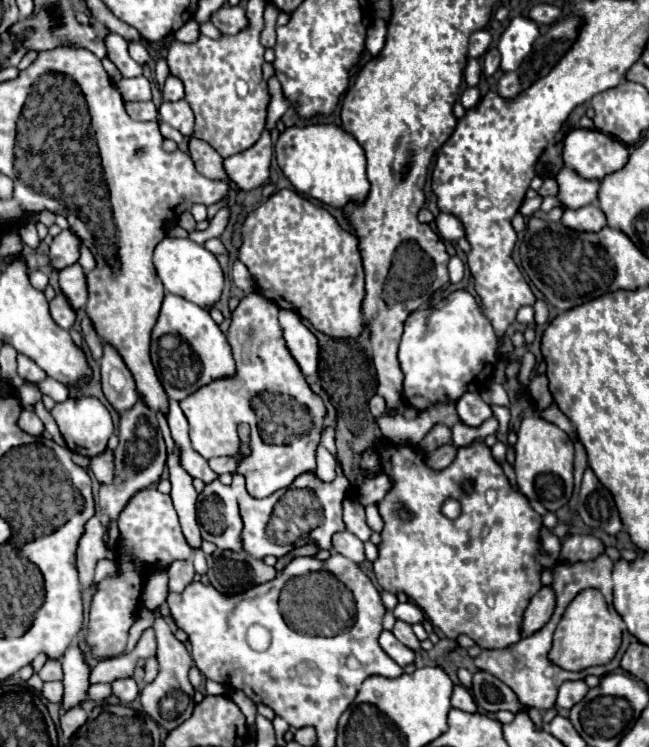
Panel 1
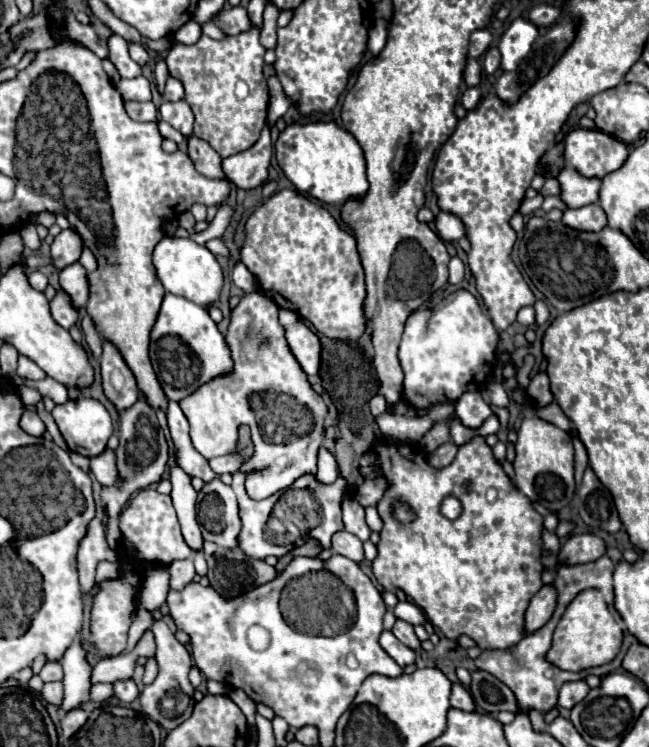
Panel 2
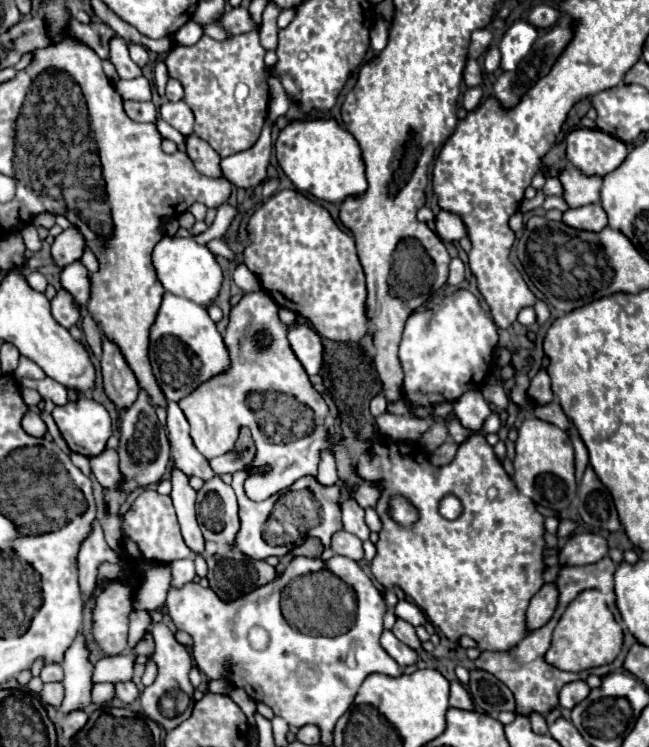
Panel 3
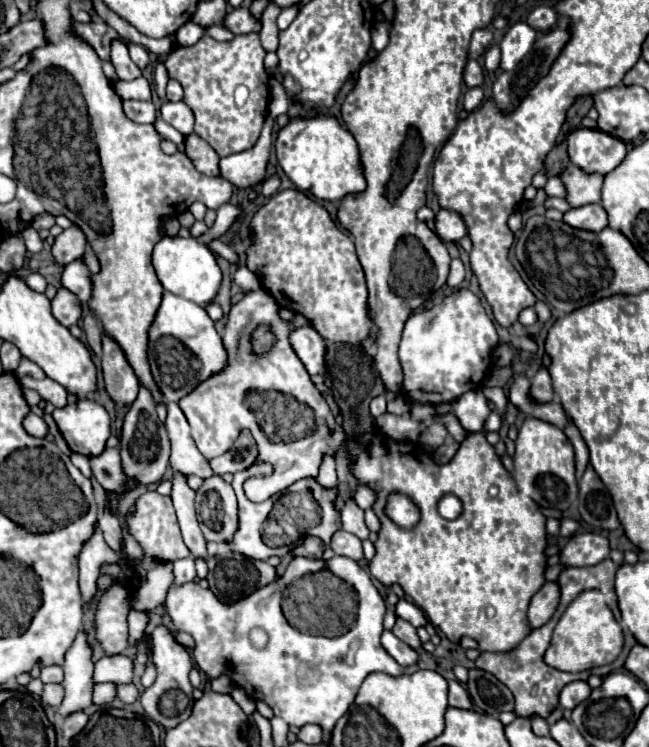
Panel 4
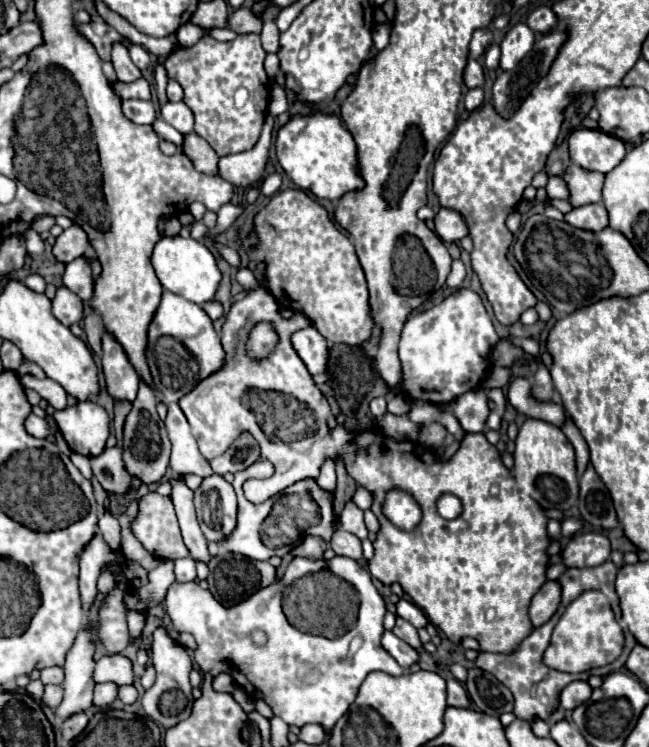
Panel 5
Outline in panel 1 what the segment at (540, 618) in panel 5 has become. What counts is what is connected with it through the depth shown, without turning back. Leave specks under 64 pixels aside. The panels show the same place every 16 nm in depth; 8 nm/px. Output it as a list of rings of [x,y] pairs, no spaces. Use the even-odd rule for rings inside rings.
[[[542,586],[530,600],[526,612],[524,612],[524,622],[522,622],[522,636],[530,636],[536,630],[540,630],[552,616],[556,606],[556,594],[552,586]]]

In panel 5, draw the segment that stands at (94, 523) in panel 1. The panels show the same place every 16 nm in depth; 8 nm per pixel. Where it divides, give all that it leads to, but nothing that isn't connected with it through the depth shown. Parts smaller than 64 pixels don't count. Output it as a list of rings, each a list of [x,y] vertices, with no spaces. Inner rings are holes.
[[[98,534],[90,540],[88,548],[84,548],[80,556],[80,600],[82,600],[82,610],[88,612],[90,606],[94,604],[98,590],[96,590],[96,580],[102,572],[102,566],[114,560],[114,552],[110,546],[104,542],[104,538]]]

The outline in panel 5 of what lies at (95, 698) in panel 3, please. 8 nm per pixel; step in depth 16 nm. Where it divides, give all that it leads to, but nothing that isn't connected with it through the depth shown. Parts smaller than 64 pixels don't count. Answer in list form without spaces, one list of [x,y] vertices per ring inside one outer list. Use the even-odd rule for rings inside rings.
[[[112,682],[96,684],[96,688],[94,688],[94,706],[106,708],[106,706],[110,706],[116,698],[118,698],[118,686],[116,686],[116,684],[112,684]]]

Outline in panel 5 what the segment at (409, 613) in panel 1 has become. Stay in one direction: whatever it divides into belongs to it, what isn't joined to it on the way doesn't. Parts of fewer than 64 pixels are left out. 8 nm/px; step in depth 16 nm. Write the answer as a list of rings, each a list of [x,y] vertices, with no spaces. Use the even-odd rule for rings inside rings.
[[[402,598],[402,600],[396,604],[396,608],[398,608],[398,616],[404,618],[404,620],[408,620],[412,626],[424,628],[424,626],[428,624],[428,618],[424,616],[424,612],[422,612],[418,606],[414,606],[412,602],[408,602],[408,600]]]

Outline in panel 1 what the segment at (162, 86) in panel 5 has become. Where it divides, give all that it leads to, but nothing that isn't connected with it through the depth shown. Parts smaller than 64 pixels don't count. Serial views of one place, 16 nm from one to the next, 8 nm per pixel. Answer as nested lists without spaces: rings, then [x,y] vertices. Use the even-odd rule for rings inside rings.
[[[161,58],[157,61],[155,67],[155,77],[158,83],[158,88],[160,88],[160,92],[162,92],[162,88],[164,88],[164,83],[166,78],[169,76],[169,68],[165,58]]]

